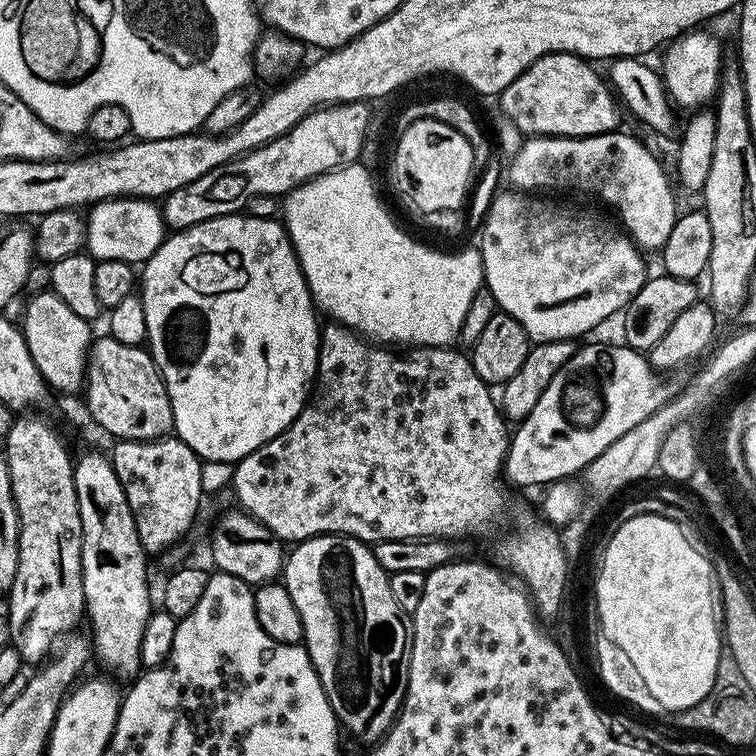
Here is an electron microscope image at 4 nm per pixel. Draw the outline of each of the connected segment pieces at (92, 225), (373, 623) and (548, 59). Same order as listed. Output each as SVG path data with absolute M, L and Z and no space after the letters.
M139 198L101 200L91 205L86 216L86 251L96 260L121 260L133 266L143 265L166 238L164 213L159 203Z
M315 536L309 540L299 541L296 548L287 553L284 561L282 573L282 583L284 588L294 598L294 606L302 618L302 630L304 631L303 645L308 650L308 657L322 682L322 690L326 690L326 698L334 710L337 721L342 725L345 733L353 732L362 743L367 746L375 746L388 735L392 729L392 723L396 720L396 715L400 712L400 707L404 701L404 695L408 689L408 675L410 674L410 654L412 653L412 629L405 613L401 612L398 602L394 602L394 594L390 590L388 581L389 573L378 566L378 558L375 551L365 541L355 540L353 536Z
M551 52L542 58L538 58L526 71L522 74L518 74L518 78L514 78L514 82L510 82L510 86L506 86L503 92L499 93L498 101L500 100L500 108L504 111L505 116L503 119L507 121L507 123L513 124L518 131L528 138L533 136L573 136L574 139L577 140L583 136L597 136L598 134L617 131L617 129L621 127L621 109L618 107L617 97L614 95L613 89L606 83L605 77L601 75L601 73L599 76L592 68L595 67L593 67L589 61L575 56L572 52Z

